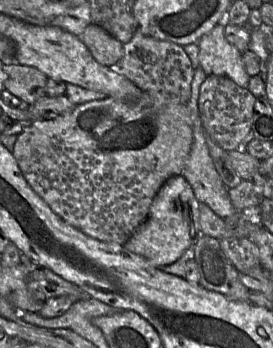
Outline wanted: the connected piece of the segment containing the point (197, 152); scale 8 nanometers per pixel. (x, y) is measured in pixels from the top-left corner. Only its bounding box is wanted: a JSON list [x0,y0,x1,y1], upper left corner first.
[181,116,237,219]

